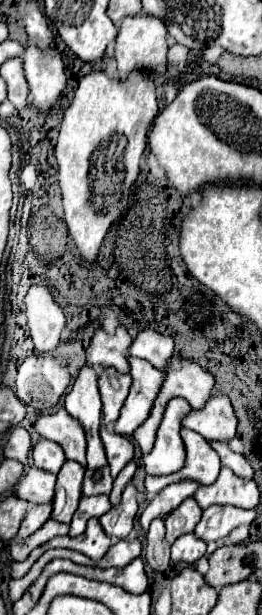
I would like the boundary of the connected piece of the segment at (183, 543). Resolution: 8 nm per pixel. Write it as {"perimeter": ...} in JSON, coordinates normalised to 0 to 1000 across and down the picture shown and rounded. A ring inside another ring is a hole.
{"perimeter":[[[740,867],[679,873],[656,886],[656,909],[664,912],[702,912],[702,915],[740,919],[779,902],[786,902],[786,883],[771,876],[756,876]]]}

